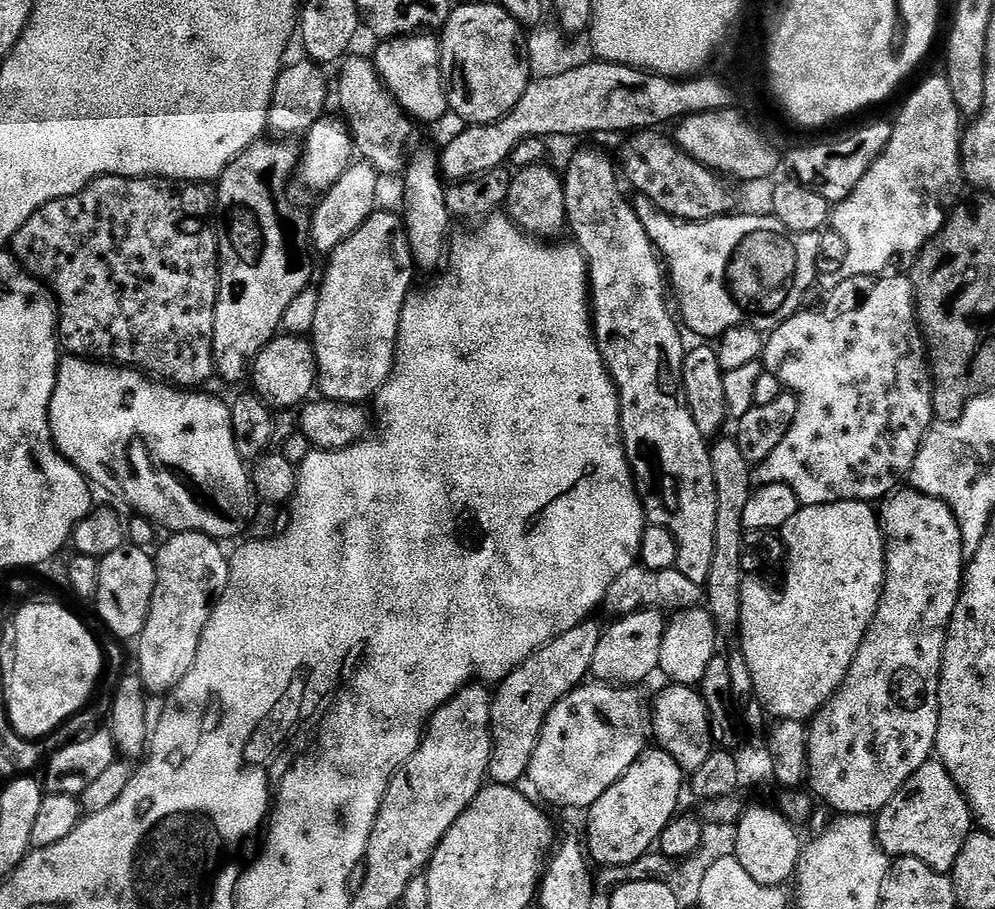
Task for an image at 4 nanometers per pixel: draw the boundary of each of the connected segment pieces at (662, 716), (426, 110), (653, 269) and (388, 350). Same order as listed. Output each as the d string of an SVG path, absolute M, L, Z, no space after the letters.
M673 683L667 687L657 694L652 708L650 704L650 728L656 731L655 743L678 762L685 774L691 774L698 770L698 766L703 766L714 751L706 702L695 687Z
M413 34L410 36L398 36L385 39L377 44L380 45L376 48L376 56L374 55L376 73L380 76L380 81L387 88L388 93L391 94L397 104L404 109L405 113L413 121L425 120L426 125L432 126L436 120L449 112L445 82L440 73L440 42L435 35Z
M580 152L576 157L573 158L572 161L568 164L568 169L565 172L562 172L562 179L564 181L564 201L566 202L566 228L570 233L572 231L572 236L574 239L575 247L579 248L580 254L583 260L583 263L586 265L586 284L592 287L592 296L590 295L590 323L592 325L592 330L594 333L594 339L596 342L596 349L600 351L600 357L604 359L604 367L607 368L609 376L612 378L613 384L616 385L616 396L620 399L620 442L624 446L624 456L628 459L628 468L632 472L632 478L634 481L634 487L636 490L636 495L640 497L640 504L644 508L644 518L648 524L657 524L658 526L662 526L666 531L668 531L671 536L676 539L676 566L682 574L686 574L686 578L690 578L690 582L694 582L695 584L704 585L708 581L708 575L710 574L710 562L714 562L714 526L716 525L716 487L714 486L714 474L712 473L712 467L710 466L710 444L709 441L705 438L705 436L700 433L698 430L698 426L694 426L694 418L690 414L690 410L688 409L688 403L684 401L684 393L682 391L682 385L680 383L680 364L684 361L684 354L686 351L686 344L683 344L680 341L680 332L681 329L678 327L677 321L674 319L672 321L672 316L668 313L668 304L664 301L664 292L666 296L666 272L662 267L662 261L656 251L654 245L652 245L652 239L648 237L646 234L646 230L642 226L642 222L638 218L636 214L635 207L631 203L628 204L626 201L620 197L620 188L616 185L616 174L618 178L618 172L612 169L611 164L602 156L598 156L596 154L592 154L590 152Z
M383 210L373 212L366 222L362 222L362 226L358 226L358 230L354 230L354 234L350 234L350 238L346 238L346 242L342 242L330 253L327 260L328 269L324 272L324 281L318 284L320 294L318 298L318 310L314 313L314 326L310 333L312 349L316 355L316 383L318 385L318 392L323 399L336 400L339 404L364 404L375 397L380 387L388 381L388 375L392 373L392 363L396 360L396 339L400 333L400 315L404 309L404 304L410 298L411 292L408 291L412 288L414 265L407 247L402 246L401 217L397 213L395 216L394 213L383 212Z

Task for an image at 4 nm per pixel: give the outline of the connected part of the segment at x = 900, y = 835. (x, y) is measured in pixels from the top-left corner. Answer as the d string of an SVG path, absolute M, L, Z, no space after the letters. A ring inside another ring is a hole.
M930 758L921 768L914 770L914 774L910 774L910 778L906 778L906 782L898 790L898 794L894 794L894 798L890 798L890 802L886 802L884 809L875 817L874 823L876 841L880 843L880 849L889 858L897 856L918 858L918 862L926 862L926 866L930 866L934 871L948 874L952 871L964 841L973 831L974 817L968 804L964 801L963 794L958 790L958 786L952 781L943 764L939 759Z

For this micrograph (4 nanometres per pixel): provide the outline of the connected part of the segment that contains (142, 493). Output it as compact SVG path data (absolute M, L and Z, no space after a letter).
M65 355L56 371L56 385L48 411L48 425L52 431L52 442L57 452L69 460L93 485L104 483L112 492L121 492L128 499L128 504L136 512L141 512L148 520L169 528L169 533L201 532L212 540L225 542L235 536L245 535L246 529L252 523L252 513L258 507L257 497L252 487L252 477L249 465L236 449L234 430L231 428L231 410L227 403L216 396L207 396L204 390L181 390L163 382L149 378L145 373L127 366L113 366L108 362L97 362L83 356Z

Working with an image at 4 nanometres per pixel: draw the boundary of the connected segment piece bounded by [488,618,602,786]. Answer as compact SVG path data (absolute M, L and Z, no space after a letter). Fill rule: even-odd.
M589 618L578 626L566 630L560 636L555 636L548 644L544 644L537 652L526 658L524 664L518 665L505 680L499 681L492 698L492 761L488 767L488 780L494 784L519 785L528 775L530 758L536 749L540 731L548 712L560 700L560 697L571 692L591 673L594 662L594 650L598 650L601 625L595 624L595 619Z

